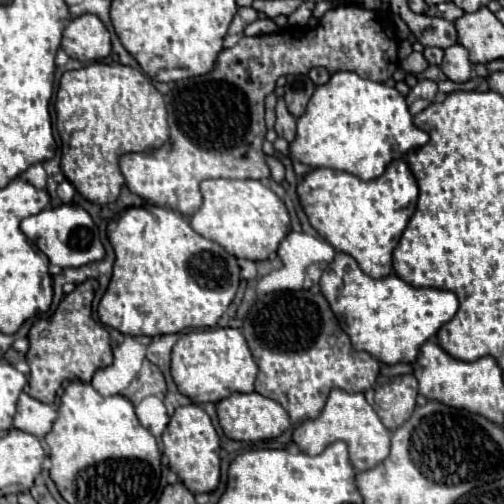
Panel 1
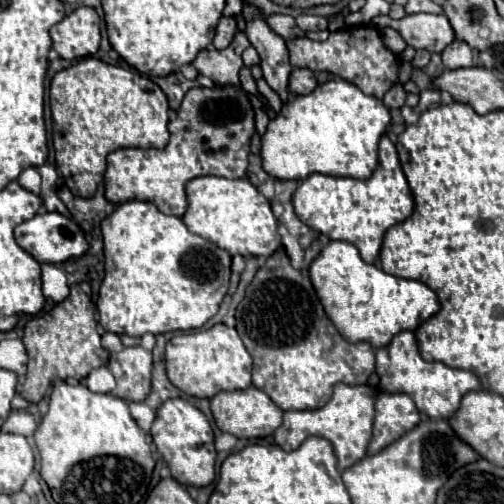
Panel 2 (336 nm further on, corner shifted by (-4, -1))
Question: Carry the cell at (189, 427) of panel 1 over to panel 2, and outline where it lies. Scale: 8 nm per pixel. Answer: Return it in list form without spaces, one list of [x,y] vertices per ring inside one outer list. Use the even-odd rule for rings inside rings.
[[[180,397],[164,401],[156,411],[156,419],[150,429],[150,435],[152,435],[152,441],[158,449],[158,453],[164,457],[172,477],[178,483],[204,487],[214,481],[216,449],[214,449],[212,427],[208,423],[206,415],[200,409],[196,409],[192,403],[188,403],[186,399],[180,399]]]

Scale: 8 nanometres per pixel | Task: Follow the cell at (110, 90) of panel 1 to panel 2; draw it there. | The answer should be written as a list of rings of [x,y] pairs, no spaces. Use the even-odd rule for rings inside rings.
[[[96,57],[82,58],[52,77],[50,107],[56,165],[76,197],[94,195],[104,179],[108,153],[124,147],[164,149],[170,139],[164,91],[150,77]]]

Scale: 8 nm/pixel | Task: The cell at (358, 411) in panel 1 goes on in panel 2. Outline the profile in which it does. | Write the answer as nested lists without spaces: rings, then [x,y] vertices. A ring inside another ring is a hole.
[[[338,383],[334,387],[332,399],[320,409],[306,411],[286,411],[284,423],[274,431],[274,441],[284,451],[294,451],[302,445],[306,437],[318,435],[332,443],[334,455],[338,459],[338,469],[344,471],[366,455],[366,447],[372,439],[372,423],[374,423],[374,399],[378,397],[378,389],[370,385],[344,385]]]

